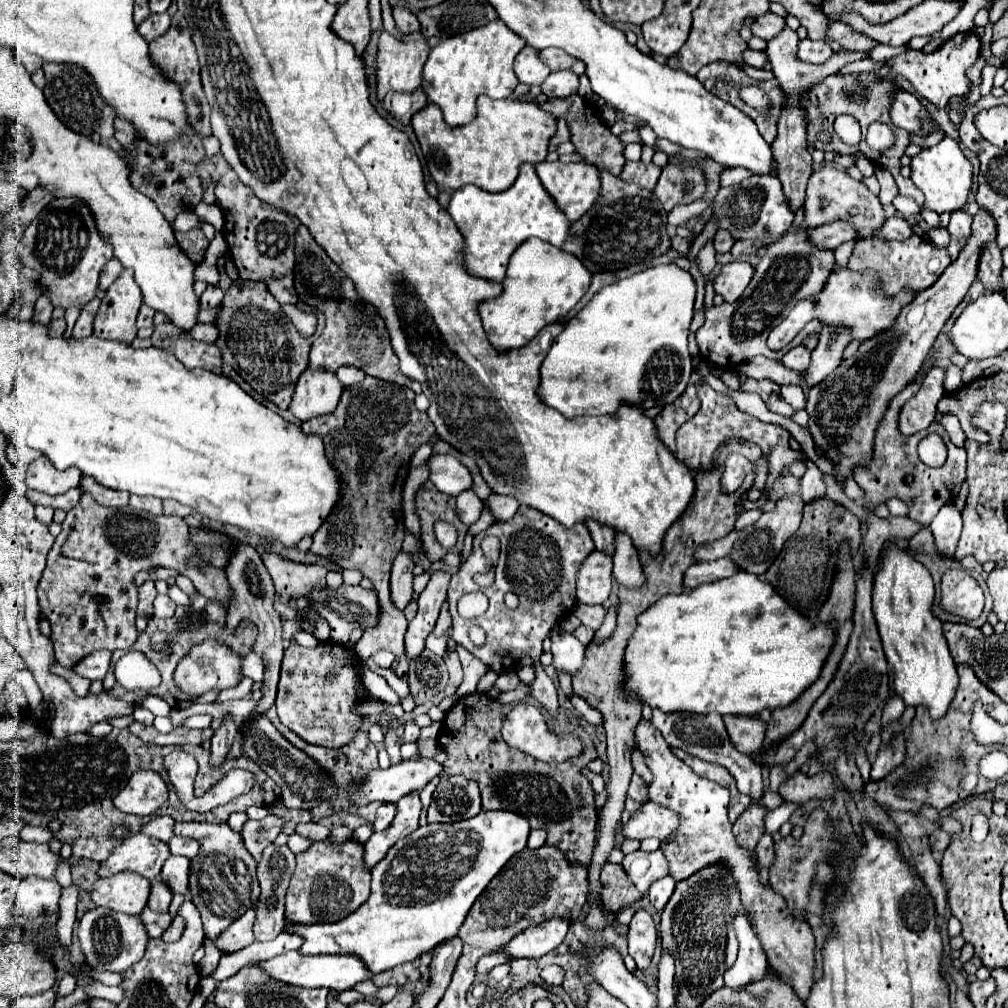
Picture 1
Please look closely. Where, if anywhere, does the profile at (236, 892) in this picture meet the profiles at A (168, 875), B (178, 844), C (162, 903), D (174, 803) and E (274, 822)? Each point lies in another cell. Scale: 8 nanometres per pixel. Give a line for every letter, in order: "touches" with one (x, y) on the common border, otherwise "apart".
A: touches (189, 878)
B: touches (195, 839)
C: apart
D: touches (188, 821)
E: touches (246, 849)

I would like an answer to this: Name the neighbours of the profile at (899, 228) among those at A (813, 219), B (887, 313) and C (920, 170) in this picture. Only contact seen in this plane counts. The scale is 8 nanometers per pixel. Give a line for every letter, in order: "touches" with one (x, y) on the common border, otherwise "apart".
A: touches (878, 227)
B: apart
C: apart

